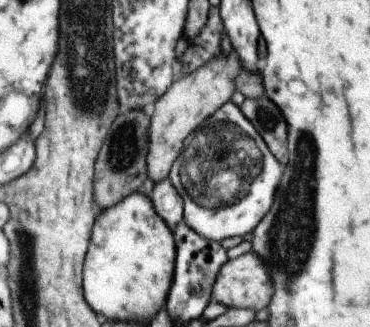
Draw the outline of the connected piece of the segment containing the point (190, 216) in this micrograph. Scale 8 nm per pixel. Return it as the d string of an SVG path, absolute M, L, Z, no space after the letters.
M229 101L202 125L187 135L182 153L175 159L168 179L184 202L184 221L197 234L221 242L229 237L251 233L271 210L284 175L284 166L275 159L253 125L240 113L239 107Z

